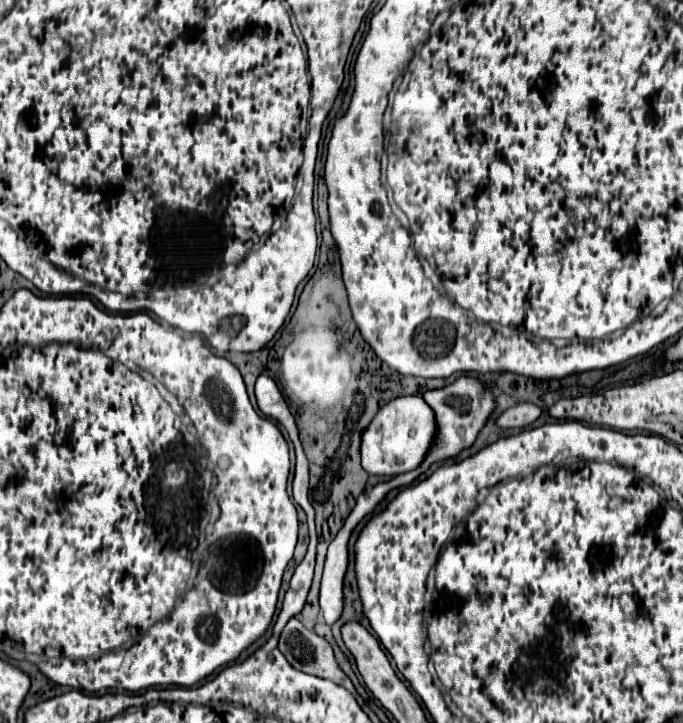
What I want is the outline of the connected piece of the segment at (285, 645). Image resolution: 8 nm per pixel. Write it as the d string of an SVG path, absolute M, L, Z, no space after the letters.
M295 617L289 619L279 637L279 651L295 669L321 679L331 679L333 683L343 685L357 697L351 679L337 665L331 645L315 631L303 627Z

